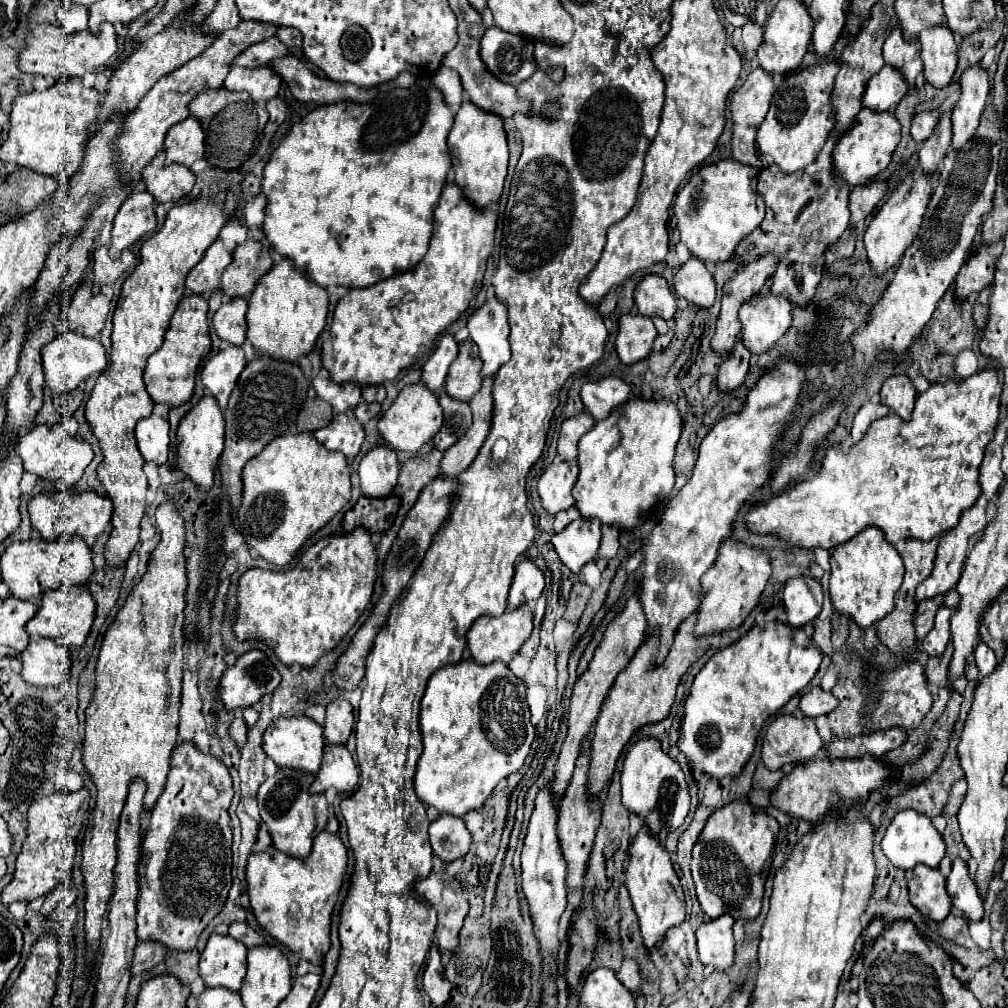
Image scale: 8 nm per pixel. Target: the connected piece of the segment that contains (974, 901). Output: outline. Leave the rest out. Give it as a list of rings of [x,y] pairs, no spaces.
[[[956,860],[952,864],[952,872],[948,876],[946,890],[948,890],[948,896],[952,900],[952,906],[956,906],[958,910],[962,910],[964,912],[964,918],[968,922],[982,920],[982,916],[984,916],[982,898],[978,894],[976,882],[970,878],[968,868],[966,868],[964,862]]]

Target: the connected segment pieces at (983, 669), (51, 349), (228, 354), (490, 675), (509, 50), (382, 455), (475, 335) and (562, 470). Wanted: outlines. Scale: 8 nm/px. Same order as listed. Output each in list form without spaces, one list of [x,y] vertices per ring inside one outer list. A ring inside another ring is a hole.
[[[980,642],[980,644],[976,646],[974,656],[976,656],[976,666],[978,666],[980,676],[988,676],[988,674],[996,668],[996,664],[998,664],[994,652],[992,652],[988,646],[984,646],[984,642]]]
[[[68,330],[64,334],[58,334],[52,342],[48,342],[42,350],[42,366],[44,366],[44,378],[46,384],[56,392],[72,392],[78,388],[82,380],[86,380],[90,374],[98,374],[106,368],[106,350],[98,338],[84,336],[80,330]]]
[[[226,346],[204,364],[200,378],[204,382],[206,392],[218,400],[222,410],[226,410],[228,398],[244,366],[246,366],[246,356],[244,350],[238,346]]]
[[[460,660],[458,664],[438,668],[430,676],[426,692],[422,696],[420,730],[424,752],[416,766],[414,790],[424,804],[436,806],[440,812],[440,816],[430,824],[430,844],[434,854],[444,864],[448,864],[464,856],[470,848],[470,832],[462,816],[470,810],[480,808],[488,794],[496,788],[496,784],[524,764],[530,744],[536,738],[536,728],[530,722],[530,708],[526,704],[526,686],[510,672],[504,662],[492,662],[482,666],[474,660]]]
[[[492,26],[482,38],[480,56],[496,78],[518,86],[520,82],[528,80],[536,70],[532,50],[534,44],[530,38],[508,34]]]
[[[388,446],[372,448],[358,466],[362,494],[368,498],[386,498],[396,486],[398,470],[400,464],[394,450],[388,450]]]
[[[490,298],[470,316],[468,332],[480,348],[482,378],[494,376],[510,360],[506,306],[498,298]]]
[[[556,462],[550,464],[538,480],[538,496],[542,506],[550,514],[558,514],[574,506],[572,486],[578,478],[576,462]]]

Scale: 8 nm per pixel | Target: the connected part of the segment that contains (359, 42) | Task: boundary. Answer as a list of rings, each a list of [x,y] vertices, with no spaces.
[[[350,26],[344,34],[342,34],[342,50],[344,50],[344,56],[348,60],[360,60],[366,56],[366,52],[370,50],[372,46],[372,40],[370,40],[370,34],[360,28],[360,26]]]

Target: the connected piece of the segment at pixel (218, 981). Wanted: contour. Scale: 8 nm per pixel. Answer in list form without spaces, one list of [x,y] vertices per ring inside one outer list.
[[[212,934],[200,956],[200,976],[206,986],[240,990],[246,976],[246,950],[232,936]]]

